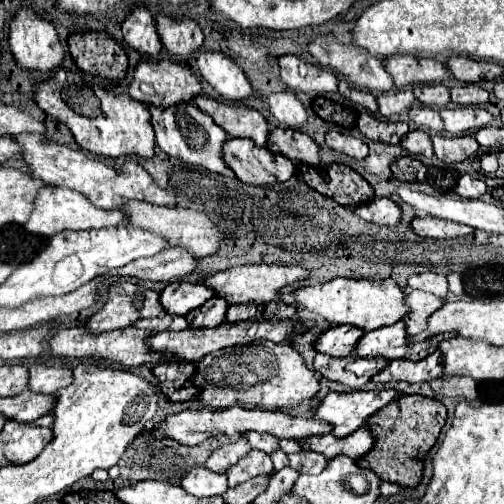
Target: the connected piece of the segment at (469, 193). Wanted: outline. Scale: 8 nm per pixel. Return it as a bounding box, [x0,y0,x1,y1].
[456,175,486,199]

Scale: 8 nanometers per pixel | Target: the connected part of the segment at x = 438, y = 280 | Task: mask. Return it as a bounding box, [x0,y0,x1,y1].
[408,275,448,299]

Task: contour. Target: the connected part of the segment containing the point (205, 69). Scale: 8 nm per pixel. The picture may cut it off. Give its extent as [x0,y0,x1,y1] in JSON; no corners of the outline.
[198,51,252,103]

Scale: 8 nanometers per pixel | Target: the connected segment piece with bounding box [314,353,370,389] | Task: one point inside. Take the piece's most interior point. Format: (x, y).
(333, 368)

